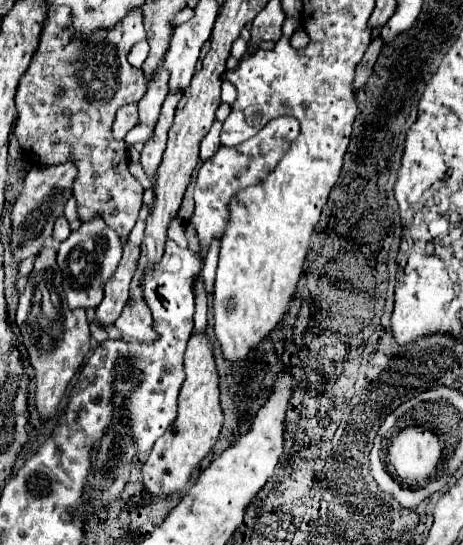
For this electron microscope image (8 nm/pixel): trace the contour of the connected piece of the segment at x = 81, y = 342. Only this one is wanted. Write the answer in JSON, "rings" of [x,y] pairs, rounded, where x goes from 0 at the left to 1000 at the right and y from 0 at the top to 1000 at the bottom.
{"rings":[[[91,455],[91,462],[78,470],[56,528],[43,539],[35,594],[60,639],[65,668],[78,683],[78,749],[86,763],[104,771],[121,760],[147,701],[173,675],[181,653],[199,642],[186,569],[147,565],[147,554],[138,547],[138,528],[134,528],[134,499],[121,484],[117,455]]]}

